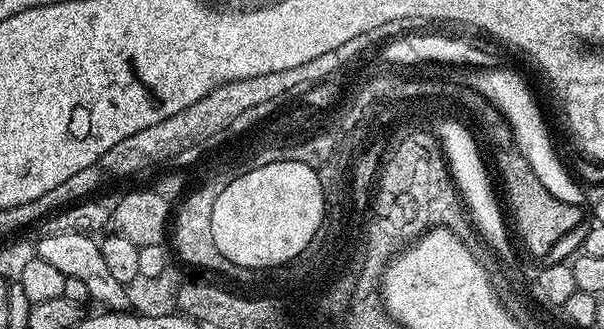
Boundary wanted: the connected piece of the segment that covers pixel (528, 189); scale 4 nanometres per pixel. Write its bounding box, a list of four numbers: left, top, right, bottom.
[485,138,584,256]

